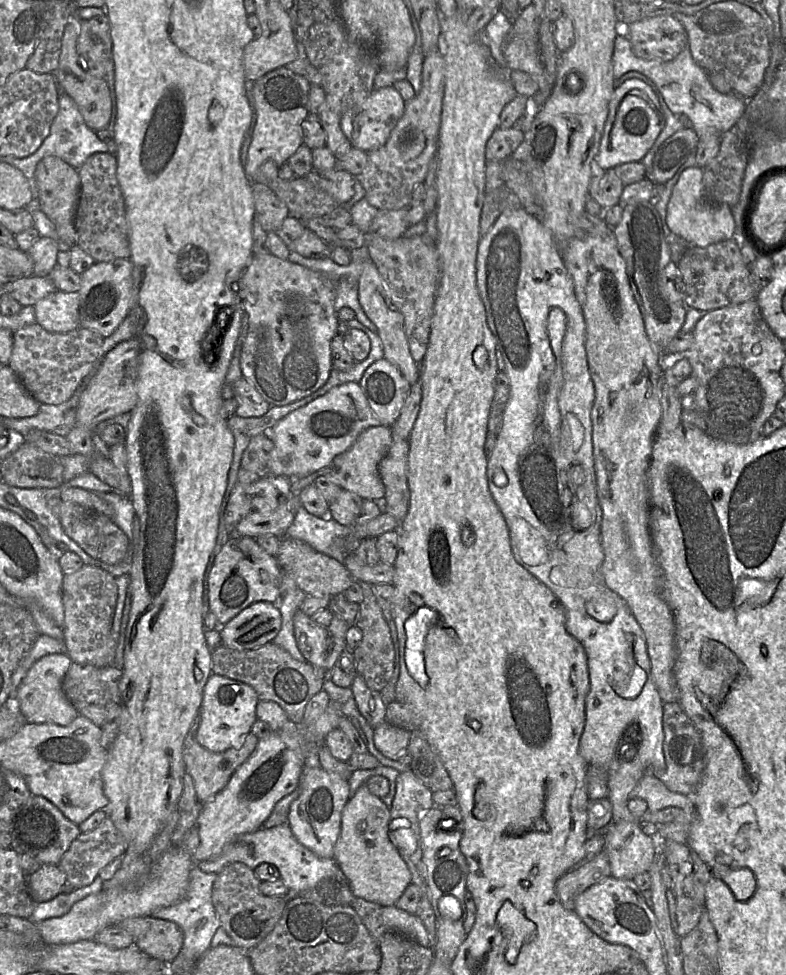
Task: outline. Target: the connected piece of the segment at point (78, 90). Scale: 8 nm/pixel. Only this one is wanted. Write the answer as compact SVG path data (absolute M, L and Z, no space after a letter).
M72 17L66 25L62 38L59 66L53 73L55 74L58 86L76 103L87 127L94 132L107 130L111 118L110 92L105 79L90 75L79 64L77 39L80 32L80 22L79 18Z

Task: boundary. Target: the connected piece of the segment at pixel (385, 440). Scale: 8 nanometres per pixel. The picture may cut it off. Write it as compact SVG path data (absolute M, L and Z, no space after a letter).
M383 425L363 430L354 443L337 455L326 468L326 477L344 490L371 500L385 495L385 486L378 471L379 462L387 454L392 443L392 429Z

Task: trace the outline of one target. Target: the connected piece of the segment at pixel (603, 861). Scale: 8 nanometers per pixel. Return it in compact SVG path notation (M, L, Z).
M602 850L584 865L563 874L555 883L555 891L562 905L567 910L575 911L576 897L610 875L608 856Z

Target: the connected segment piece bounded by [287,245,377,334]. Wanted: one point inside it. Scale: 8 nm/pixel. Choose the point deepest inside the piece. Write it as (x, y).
(346, 278)

